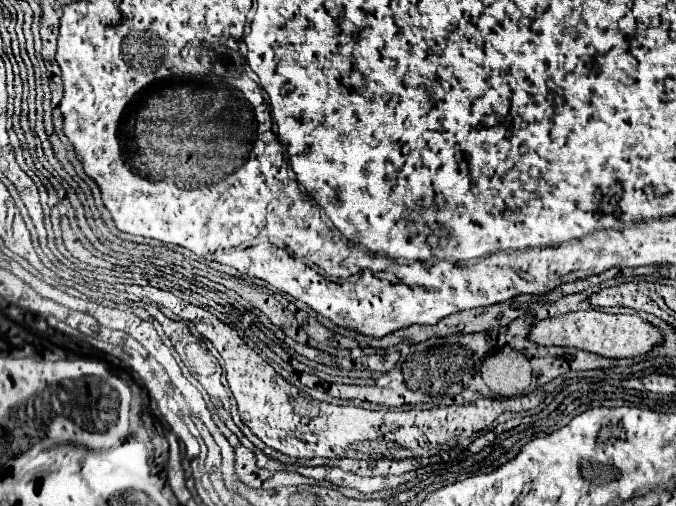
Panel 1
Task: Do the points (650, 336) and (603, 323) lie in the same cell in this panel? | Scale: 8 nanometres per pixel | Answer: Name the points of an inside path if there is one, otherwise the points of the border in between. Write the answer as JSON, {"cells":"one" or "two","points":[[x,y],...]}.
{"cells":"one","points":[[622,336]]}

